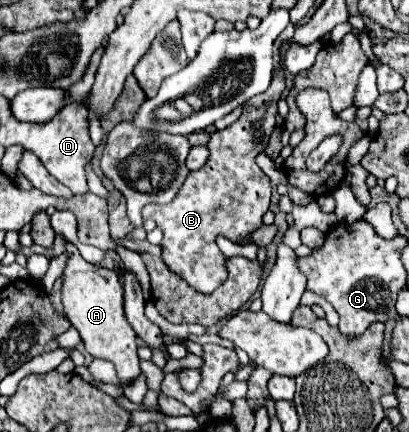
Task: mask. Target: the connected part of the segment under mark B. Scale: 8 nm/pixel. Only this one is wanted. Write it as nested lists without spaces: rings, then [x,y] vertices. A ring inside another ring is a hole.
[[[286,42],[278,48],[278,68],[274,70],[270,88],[252,96],[244,104],[244,112],[234,124],[210,134],[208,162],[200,170],[188,174],[176,198],[166,206],[150,204],[142,208],[142,218],[152,218],[164,232],[162,260],[198,292],[212,292],[226,280],[226,256],[216,246],[216,236],[224,234],[236,244],[246,244],[246,236],[262,224],[262,216],[270,206],[272,184],[270,178],[258,168],[256,156],[268,148],[270,136],[276,128],[276,106],[286,88],[286,48]]]

